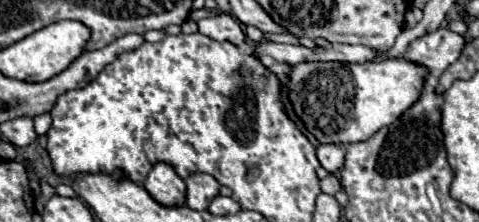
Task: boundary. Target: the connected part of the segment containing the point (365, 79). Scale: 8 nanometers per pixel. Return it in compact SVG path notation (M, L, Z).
M383 58L363 64L341 64L341 62L303 62L295 64L289 70L287 94L293 104L295 116L303 126L321 142L321 144L355 144L373 136L379 128L393 124L421 94L423 78L427 70L401 60L401 58Z

